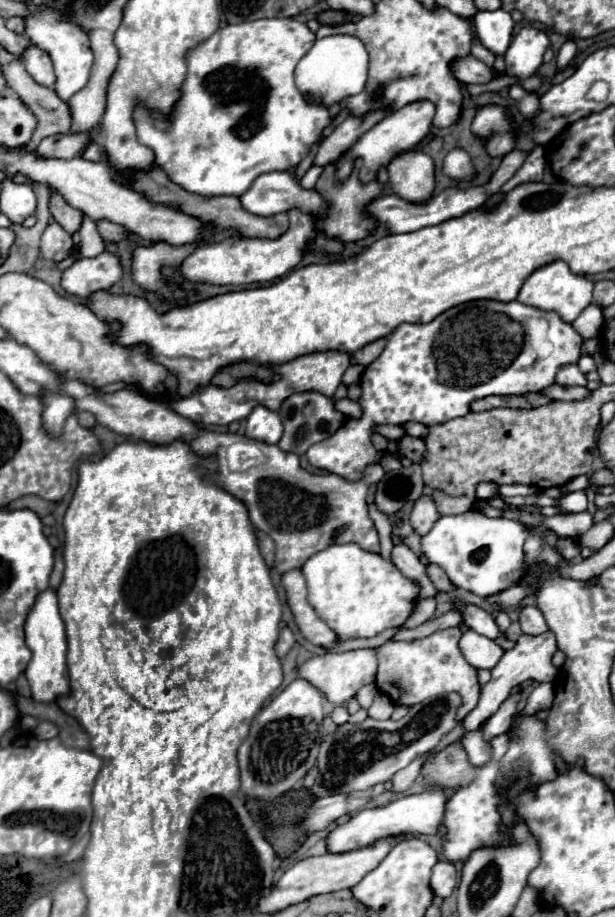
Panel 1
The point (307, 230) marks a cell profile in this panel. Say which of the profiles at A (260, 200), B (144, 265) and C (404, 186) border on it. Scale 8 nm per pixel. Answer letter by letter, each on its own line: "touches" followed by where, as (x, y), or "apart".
A: touches (301, 210)
B: touches (186, 257)
C: apart

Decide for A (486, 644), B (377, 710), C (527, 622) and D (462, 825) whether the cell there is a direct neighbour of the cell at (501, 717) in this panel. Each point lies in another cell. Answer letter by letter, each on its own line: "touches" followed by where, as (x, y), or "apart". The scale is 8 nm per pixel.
A: apart
B: apart
C: apart
D: touches (497, 735)

